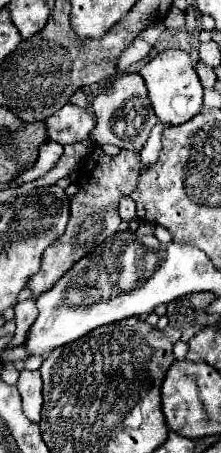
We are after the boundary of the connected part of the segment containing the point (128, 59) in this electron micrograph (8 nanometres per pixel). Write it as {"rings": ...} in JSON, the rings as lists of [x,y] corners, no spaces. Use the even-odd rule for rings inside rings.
{"rings":[[[140,37],[134,39],[134,43],[128,45],[128,47],[120,53],[120,57],[118,57],[118,63],[116,63],[118,73],[124,73],[128,67],[132,67],[134,63],[142,61],[148,53],[150,53],[150,45],[148,45],[144,39],[140,39]]]}

